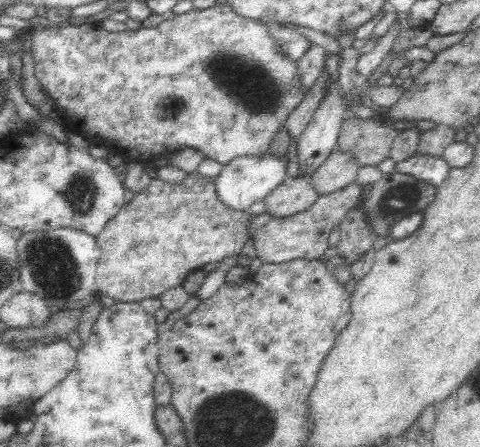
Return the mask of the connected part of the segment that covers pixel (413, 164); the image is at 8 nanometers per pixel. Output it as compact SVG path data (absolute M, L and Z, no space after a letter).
M418 153L397 163L394 168L394 172L412 175L415 179L428 182L436 187L442 182L446 182L452 169L443 156L436 157L433 155L420 155Z

